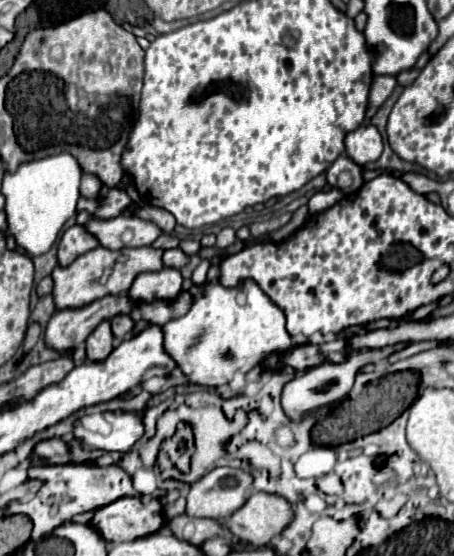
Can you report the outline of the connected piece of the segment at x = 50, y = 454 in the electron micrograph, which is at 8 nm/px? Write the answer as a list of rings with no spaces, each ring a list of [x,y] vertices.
[[[50,438],[38,442],[34,452],[46,460],[46,464],[68,464],[70,462],[70,446],[62,438]]]

